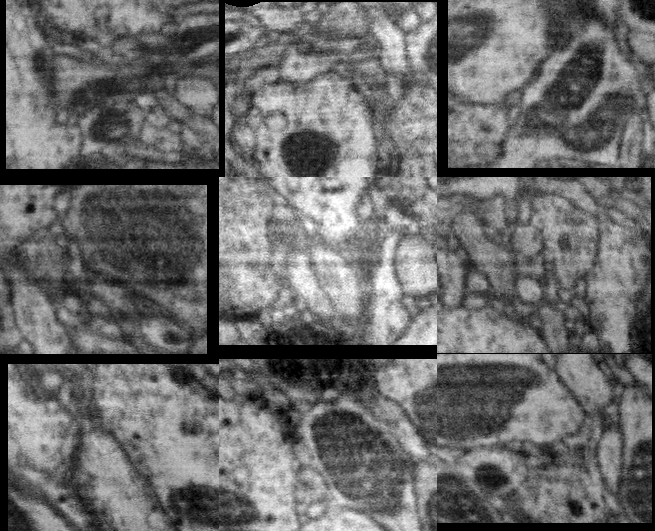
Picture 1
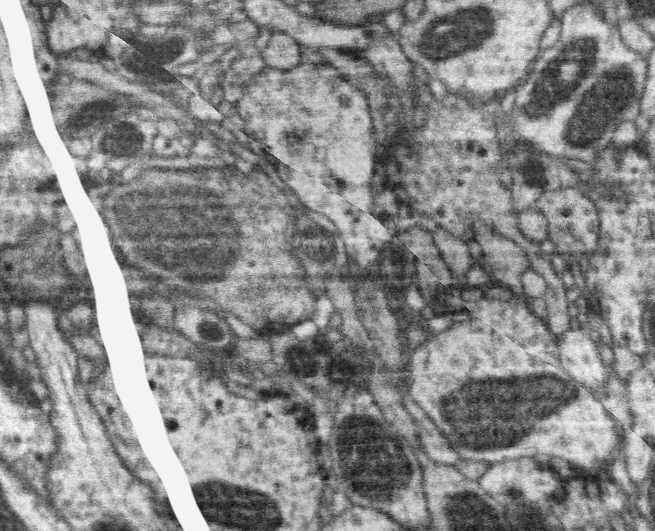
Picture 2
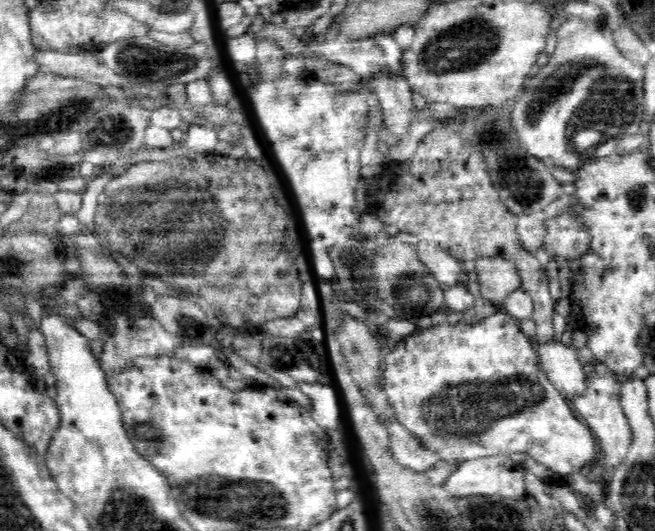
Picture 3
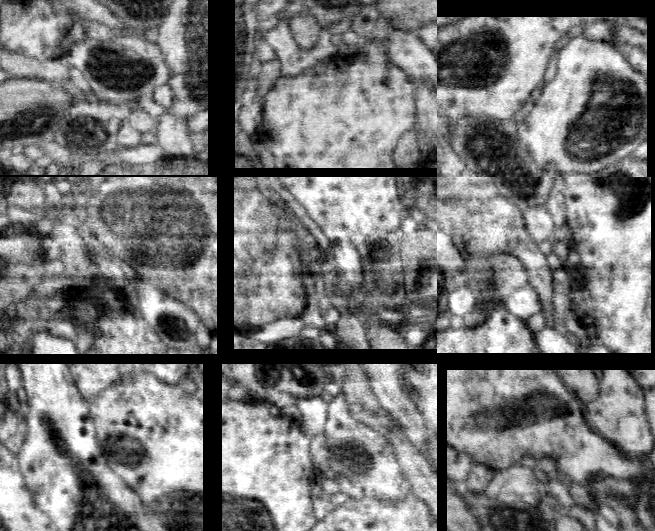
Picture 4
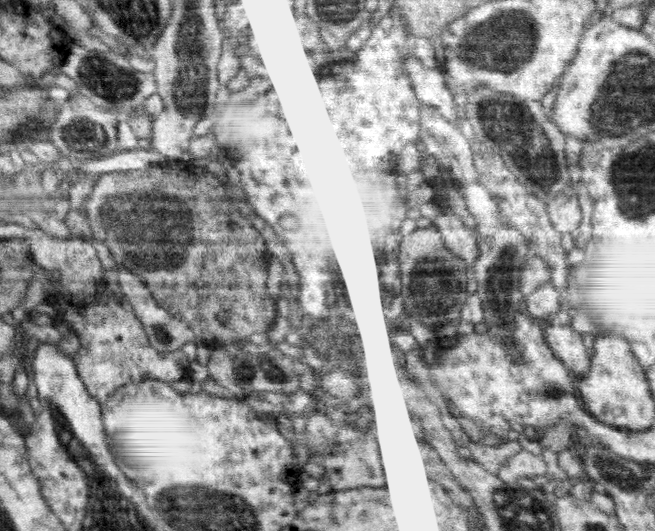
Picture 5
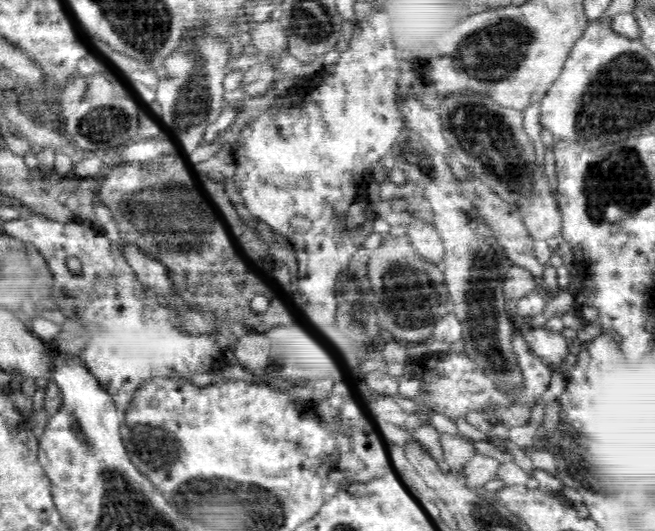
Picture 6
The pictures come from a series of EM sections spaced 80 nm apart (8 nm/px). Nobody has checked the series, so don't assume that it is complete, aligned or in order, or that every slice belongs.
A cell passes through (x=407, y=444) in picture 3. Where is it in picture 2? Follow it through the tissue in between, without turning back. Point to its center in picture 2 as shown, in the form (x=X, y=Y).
(x=434, y=444)

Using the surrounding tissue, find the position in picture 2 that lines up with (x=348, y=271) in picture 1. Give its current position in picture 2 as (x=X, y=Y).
(x=377, y=282)

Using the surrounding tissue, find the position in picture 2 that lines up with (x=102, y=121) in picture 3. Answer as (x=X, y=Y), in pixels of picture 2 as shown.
(x=110, y=129)

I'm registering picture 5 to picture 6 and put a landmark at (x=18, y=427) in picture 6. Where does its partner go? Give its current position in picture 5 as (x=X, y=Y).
(x=6, y=433)

